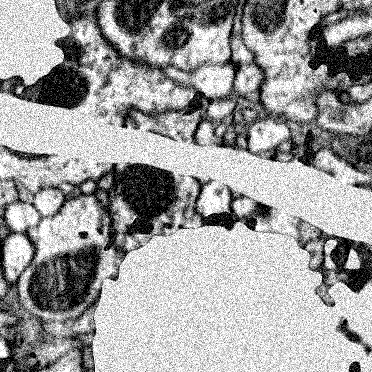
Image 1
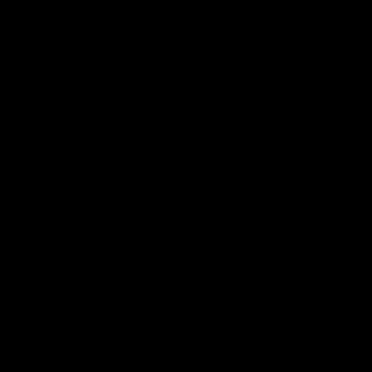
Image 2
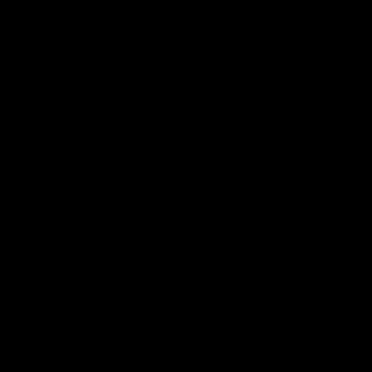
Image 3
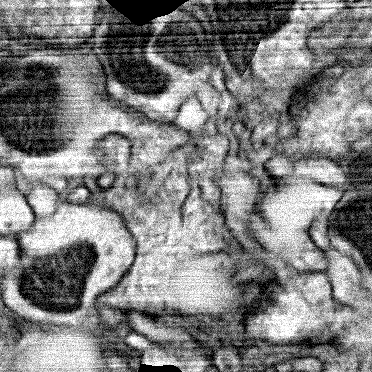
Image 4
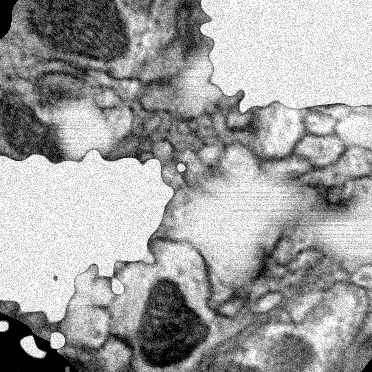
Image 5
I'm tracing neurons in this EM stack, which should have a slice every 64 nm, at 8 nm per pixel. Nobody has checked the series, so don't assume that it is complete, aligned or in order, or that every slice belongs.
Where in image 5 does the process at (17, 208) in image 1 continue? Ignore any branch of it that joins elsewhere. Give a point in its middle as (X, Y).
(86, 326)

